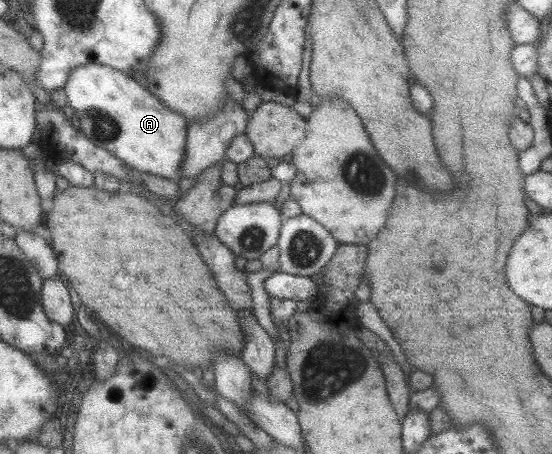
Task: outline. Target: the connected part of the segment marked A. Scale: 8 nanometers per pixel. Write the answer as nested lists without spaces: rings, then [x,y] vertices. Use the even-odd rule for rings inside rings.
[[[92,63],[72,68],[62,86],[67,101],[67,112],[77,118],[78,130],[81,131],[95,146],[122,160],[128,168],[139,172],[148,172],[177,183],[181,179],[178,170],[183,160],[187,124],[185,119],[176,112],[163,106],[147,89],[139,85],[133,78],[116,71],[104,64]]]

